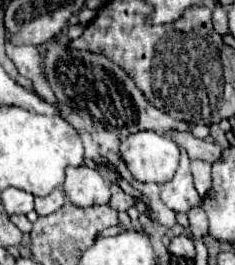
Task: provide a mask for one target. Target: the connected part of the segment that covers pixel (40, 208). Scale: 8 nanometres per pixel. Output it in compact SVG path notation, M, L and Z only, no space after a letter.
M55 188L51 194L47 194L47 196L43 196L43 198L39 198L39 196L35 198L35 210L37 210L39 216L53 214L53 212L57 212L63 204L65 204L65 194L63 194L63 190L59 190L59 188Z

